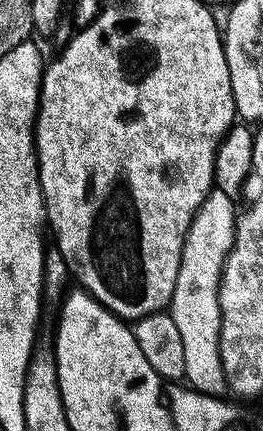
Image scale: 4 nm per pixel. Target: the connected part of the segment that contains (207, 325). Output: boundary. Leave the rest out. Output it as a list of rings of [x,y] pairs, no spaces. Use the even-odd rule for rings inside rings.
[[[214,189],[207,197],[206,203],[199,209],[198,215],[191,225],[187,235],[187,243],[184,244],[182,268],[178,273],[178,284],[174,291],[174,299],[170,306],[170,312],[178,331],[181,332],[182,343],[185,344],[186,377],[187,384],[197,393],[206,394],[208,397],[221,398],[227,392],[226,375],[221,363],[219,345],[221,343],[221,307],[219,293],[222,275],[227,257],[233,249],[236,233],[236,221],[238,209],[235,209],[235,200],[225,192]]]

